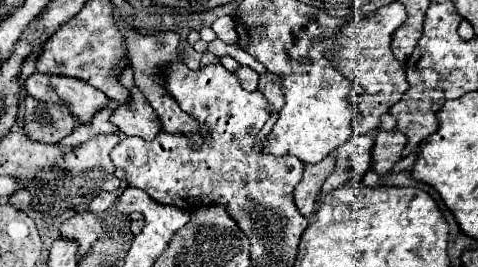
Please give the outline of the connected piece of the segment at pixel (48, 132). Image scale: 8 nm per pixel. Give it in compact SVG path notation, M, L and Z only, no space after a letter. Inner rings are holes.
M26 97L24 101L24 129L30 139L54 145L72 133L76 121L64 105L50 105Z

